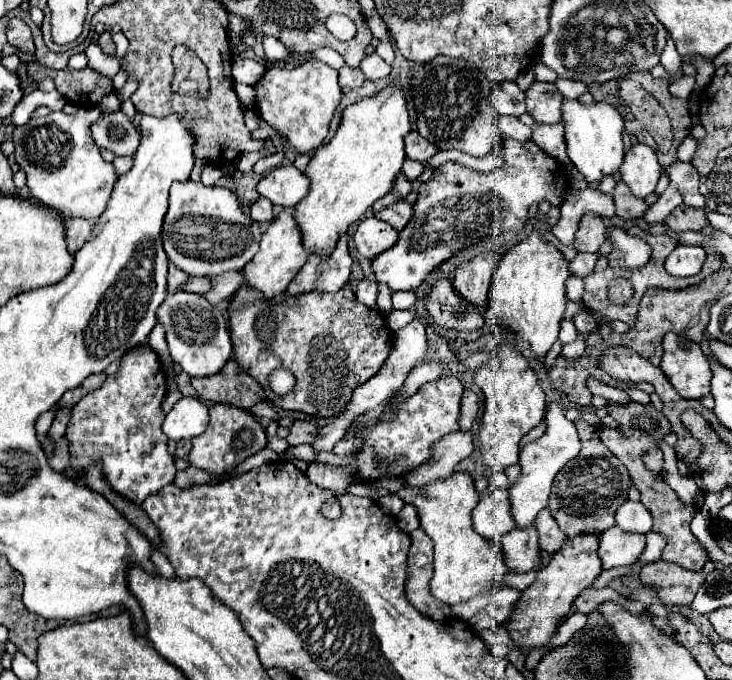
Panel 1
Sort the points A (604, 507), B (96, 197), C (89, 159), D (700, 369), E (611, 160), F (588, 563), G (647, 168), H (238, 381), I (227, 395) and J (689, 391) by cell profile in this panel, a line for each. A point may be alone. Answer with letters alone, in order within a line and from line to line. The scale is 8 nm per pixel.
A
B C
D J
E
F
G
H I

